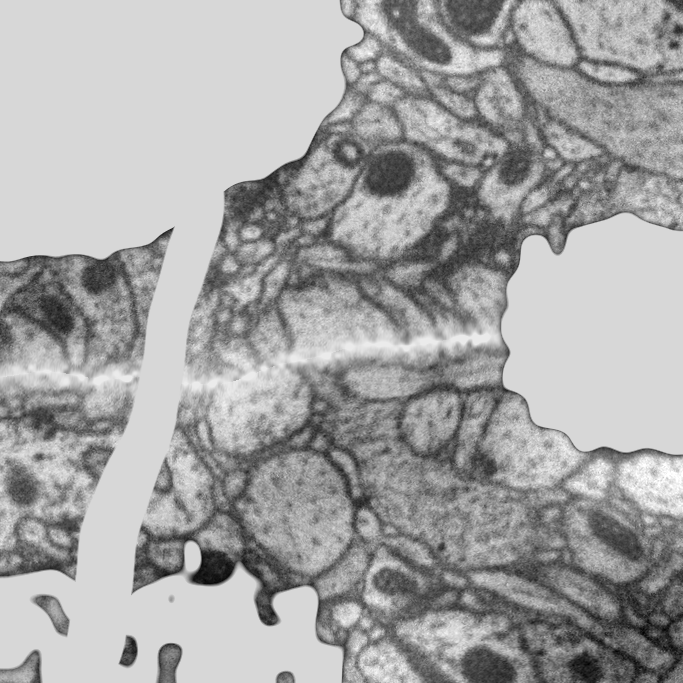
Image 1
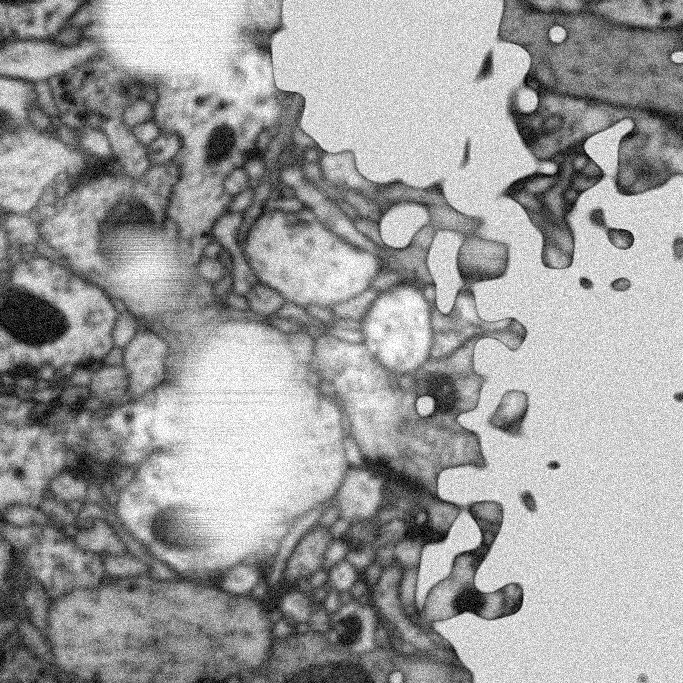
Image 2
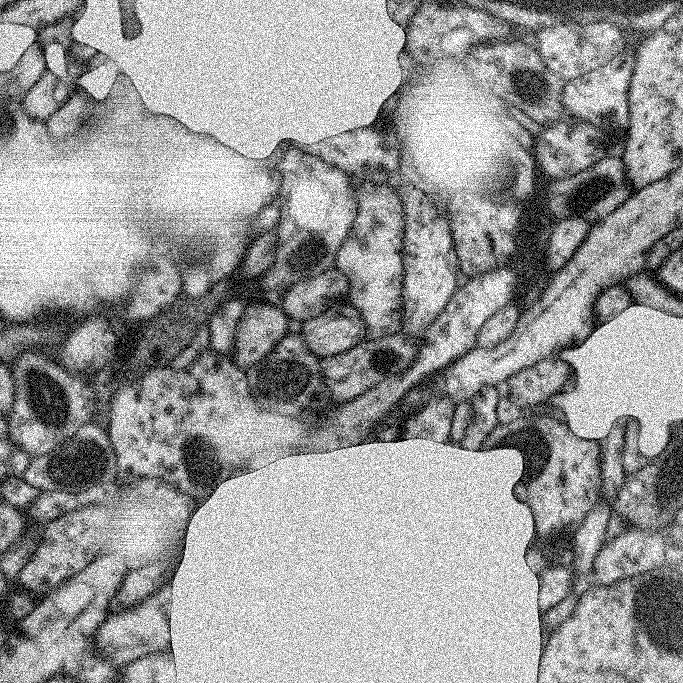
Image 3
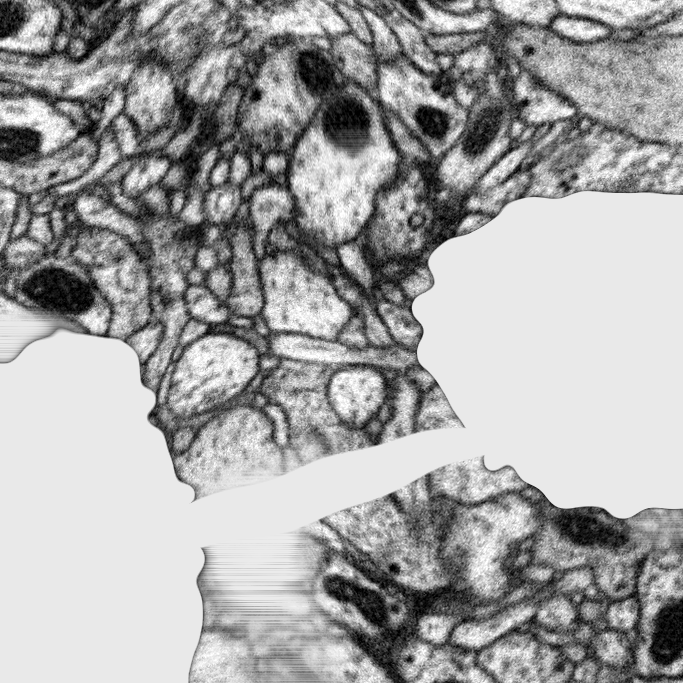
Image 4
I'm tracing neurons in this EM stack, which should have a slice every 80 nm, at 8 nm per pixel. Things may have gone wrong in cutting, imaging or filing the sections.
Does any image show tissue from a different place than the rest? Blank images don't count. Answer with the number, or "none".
3

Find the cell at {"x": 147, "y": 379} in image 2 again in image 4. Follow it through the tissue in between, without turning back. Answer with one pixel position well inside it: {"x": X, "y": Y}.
{"x": 142, "y": 346}

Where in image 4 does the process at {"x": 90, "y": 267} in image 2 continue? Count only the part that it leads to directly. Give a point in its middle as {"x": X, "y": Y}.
{"x": 114, "y": 268}

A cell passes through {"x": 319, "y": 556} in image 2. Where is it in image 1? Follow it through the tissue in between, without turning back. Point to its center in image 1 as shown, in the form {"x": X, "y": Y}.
{"x": 347, "y": 574}

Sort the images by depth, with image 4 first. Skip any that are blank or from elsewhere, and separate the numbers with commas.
4, 1, 2

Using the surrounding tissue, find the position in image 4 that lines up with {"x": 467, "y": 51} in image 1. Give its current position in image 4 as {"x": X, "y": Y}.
{"x": 440, "y": 13}

